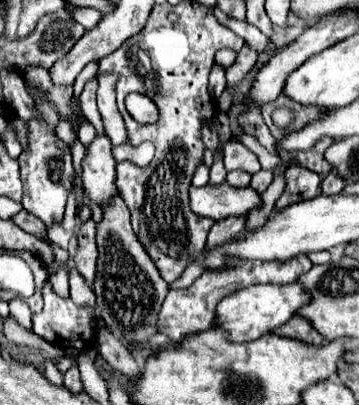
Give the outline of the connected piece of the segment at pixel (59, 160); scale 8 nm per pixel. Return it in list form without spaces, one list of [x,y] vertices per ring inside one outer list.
[[[29,68],[29,72],[21,72],[27,82],[47,90],[49,102],[37,102],[37,108],[41,108],[41,114],[45,116],[45,124],[33,124],[29,122],[29,148],[23,150],[19,156],[21,166],[21,182],[23,182],[23,208],[41,218],[47,228],[53,224],[63,222],[67,196],[71,192],[71,180],[73,180],[73,164],[71,164],[71,150],[67,144],[63,144],[55,136],[55,126],[59,118],[69,118],[69,96],[73,94],[71,86],[55,86],[49,80],[49,72],[43,68]]]

